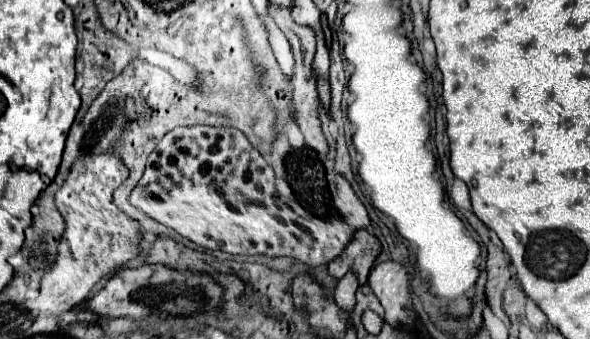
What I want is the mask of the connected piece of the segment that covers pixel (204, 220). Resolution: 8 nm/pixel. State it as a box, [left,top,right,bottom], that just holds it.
[130,126,370,266]

